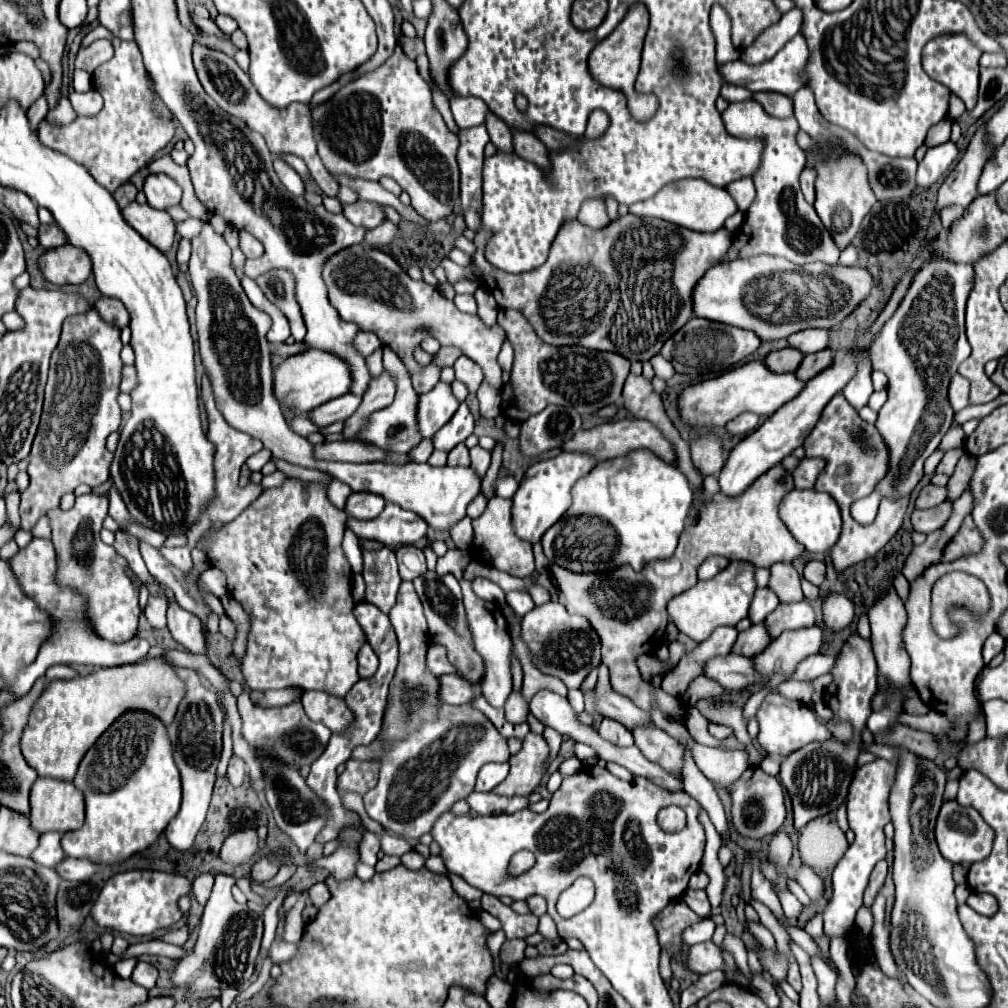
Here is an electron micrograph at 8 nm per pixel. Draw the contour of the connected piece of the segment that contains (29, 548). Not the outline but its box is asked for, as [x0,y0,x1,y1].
[8,539,150,695]

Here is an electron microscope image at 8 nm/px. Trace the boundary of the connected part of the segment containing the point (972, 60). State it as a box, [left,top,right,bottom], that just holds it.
[922,35,982,111]

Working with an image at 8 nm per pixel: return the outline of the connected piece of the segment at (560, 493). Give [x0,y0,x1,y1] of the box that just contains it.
[512,453,594,543]

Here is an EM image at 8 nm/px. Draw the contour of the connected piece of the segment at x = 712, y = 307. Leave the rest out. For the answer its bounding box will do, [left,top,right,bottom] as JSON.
[692,255,872,339]

